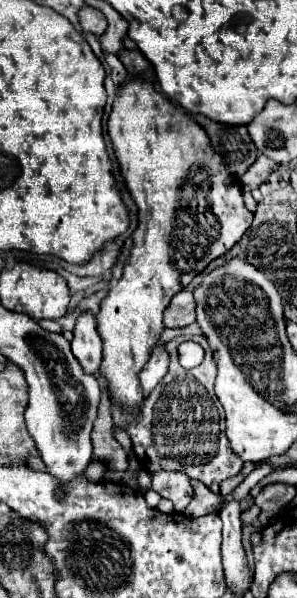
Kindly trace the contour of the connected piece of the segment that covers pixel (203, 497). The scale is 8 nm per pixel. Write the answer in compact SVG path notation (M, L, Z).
M194 481L194 499L186 507L184 515L186 517L200 517L200 515L216 511L221 499L220 493L216 494L214 491L210 491L206 485L202 485L200 481Z

